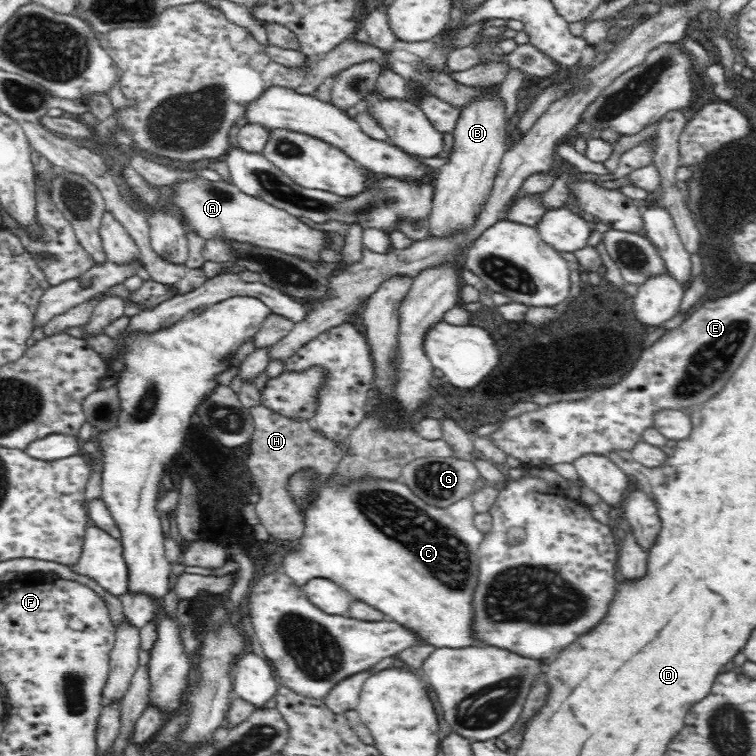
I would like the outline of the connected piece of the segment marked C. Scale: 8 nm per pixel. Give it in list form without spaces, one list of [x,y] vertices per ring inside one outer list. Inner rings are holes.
[[[304,467],[297,470],[296,473],[290,475],[287,480],[287,491],[294,504],[299,506],[299,511],[303,516],[305,525],[306,540],[302,540],[302,552],[298,552],[298,556],[290,556],[290,560],[286,560],[286,564],[282,564],[282,570],[290,576],[292,582],[296,587],[302,588],[307,581],[314,578],[325,578],[333,580],[338,587],[346,590],[354,600],[360,600],[365,604],[373,606],[375,610],[381,612],[386,620],[391,622],[400,623],[400,625],[415,632],[419,638],[426,644],[433,644],[440,648],[462,648],[480,645],[480,641],[474,637],[474,616],[472,600],[474,596],[474,588],[478,582],[478,552],[479,547],[482,545],[485,536],[482,535],[480,529],[474,523],[474,516],[470,512],[468,500],[458,500],[454,504],[447,507],[434,506],[426,500],[422,500],[420,495],[417,495],[406,485],[400,483],[396,479],[382,479],[382,478],[354,478],[352,482],[344,482],[339,484],[333,473],[328,475],[323,481],[316,475],[316,471],[312,467]]]

